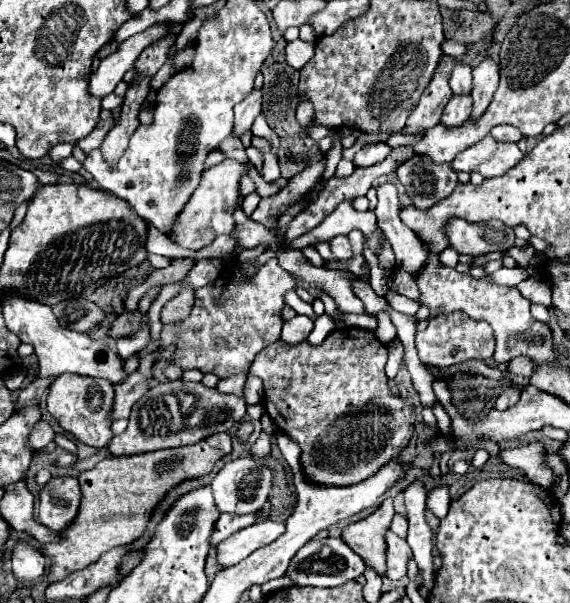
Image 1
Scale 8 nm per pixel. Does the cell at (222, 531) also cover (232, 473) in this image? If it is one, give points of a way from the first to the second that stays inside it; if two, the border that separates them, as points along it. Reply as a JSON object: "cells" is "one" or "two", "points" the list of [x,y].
{"cells":"two","points":[[221,513],[243,515],[250,514],[251,512],[258,510]]}

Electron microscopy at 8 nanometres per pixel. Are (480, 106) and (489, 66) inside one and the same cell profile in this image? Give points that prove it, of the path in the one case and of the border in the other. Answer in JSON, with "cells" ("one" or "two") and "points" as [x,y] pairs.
{"cells":"one","points":[[476,98]]}

